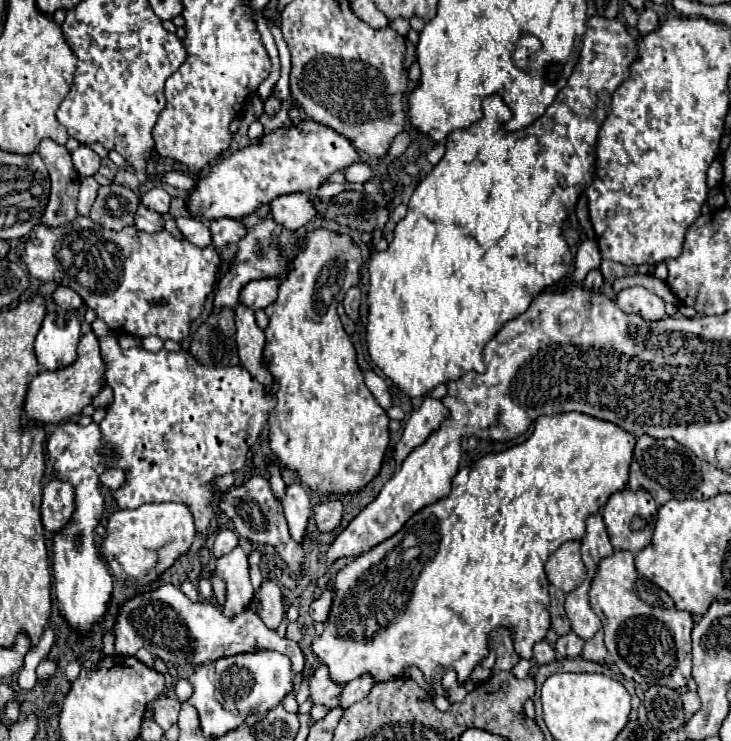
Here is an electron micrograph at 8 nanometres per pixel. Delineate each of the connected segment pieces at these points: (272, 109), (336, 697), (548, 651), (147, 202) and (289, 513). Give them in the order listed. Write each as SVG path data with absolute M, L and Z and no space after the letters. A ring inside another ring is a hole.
M274 91L266 97L266 101L264 101L264 113L268 115L268 117L272 117L272 115L276 115L278 111L280 111L280 107L282 107L282 101L274 95Z
M320 665L310 679L310 699L314 703L324 703L328 707L334 707L340 701L342 689L344 685L330 677L326 665Z
M538 641L534 645L534 659L538 665L542 663L552 663L556 659L556 653L554 653L554 647L548 643L548 641Z
M156 187L156 189L150 189L142 195L142 205L148 207L150 211L156 211L156 213L168 213L168 207L170 207L170 195L162 189L162 187Z
M290 483L286 487L286 493L282 497L284 505L284 515L290 527L290 533L294 541L302 541L306 537L306 523L312 515L312 505L310 505L310 495L302 483Z

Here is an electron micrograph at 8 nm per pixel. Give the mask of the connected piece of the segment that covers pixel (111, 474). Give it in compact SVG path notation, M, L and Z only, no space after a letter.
M108 469L108 471L100 477L100 481L102 481L104 487L120 489L120 487L126 483L126 471L122 471L122 469Z

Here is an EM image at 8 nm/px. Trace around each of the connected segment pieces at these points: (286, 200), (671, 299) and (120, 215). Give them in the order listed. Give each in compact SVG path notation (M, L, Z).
M294 193L294 195L276 197L270 203L270 209L272 209L274 223L282 225L288 231L298 231L310 219L316 217L316 211L312 209L310 193Z
M634 275L634 277L622 277L618 281L612 283L612 289L618 291L618 289L624 289L624 287L630 287L630 285L642 285L646 287L648 291L656 293L658 297L662 297L666 303L672 303L672 305L678 305L678 299L672 295L672 291L668 289L668 285L660 279L656 279L654 275Z
M118 183L100 185L98 197L92 205L90 219L104 229L120 231L128 225L134 225L134 215L140 205L140 195L132 189L126 189Z

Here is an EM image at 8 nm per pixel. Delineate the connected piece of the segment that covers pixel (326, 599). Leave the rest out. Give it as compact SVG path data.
M328 587L320 593L318 599L312 601L310 605L310 617L312 621L320 621L320 623L326 623L328 621L328 613L330 613L330 607L332 607L332 601L334 601L334 589Z

